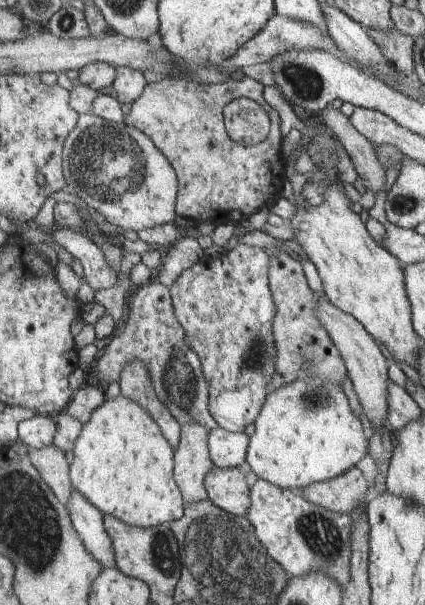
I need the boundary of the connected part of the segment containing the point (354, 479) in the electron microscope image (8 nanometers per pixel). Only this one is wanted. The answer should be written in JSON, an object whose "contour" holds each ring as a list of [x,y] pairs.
{"contour":[[[356,466],[335,479],[315,482],[300,492],[311,503],[335,513],[350,514],[356,507],[366,504],[363,500],[371,485],[365,472]]]}

